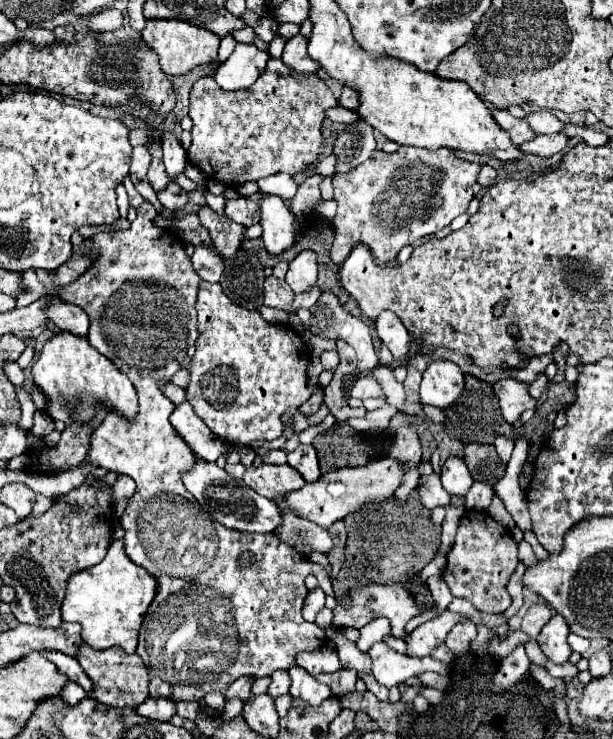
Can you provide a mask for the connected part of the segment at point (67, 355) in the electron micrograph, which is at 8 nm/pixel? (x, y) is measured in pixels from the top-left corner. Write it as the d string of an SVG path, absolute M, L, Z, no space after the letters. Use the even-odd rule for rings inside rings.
M68 331L46 341L38 361L32 365L32 381L48 401L44 413L54 421L66 423L66 427L74 421L92 423L100 407L106 407L110 413L128 421L138 413L138 399L130 379L120 373L110 359L90 347L88 339L80 339Z

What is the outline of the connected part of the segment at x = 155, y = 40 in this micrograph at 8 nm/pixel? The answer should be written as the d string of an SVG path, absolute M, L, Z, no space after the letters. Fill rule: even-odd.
M148 19L146 27L142 29L142 39L146 41L146 45L158 53L160 57L160 65L162 71L166 75L186 75L188 71L192 71L198 65L210 63L216 59L218 55L218 45L220 45L220 37L210 33L208 29L190 25L186 21L178 21L178 19Z

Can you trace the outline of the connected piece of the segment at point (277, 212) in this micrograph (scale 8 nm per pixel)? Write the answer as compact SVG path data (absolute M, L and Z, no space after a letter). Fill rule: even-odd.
M270 195L260 203L262 227L264 227L264 249L276 257L292 247L294 243L294 217L286 211L280 197Z

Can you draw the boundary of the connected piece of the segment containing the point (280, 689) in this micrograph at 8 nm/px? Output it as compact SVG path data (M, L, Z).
M276 671L270 679L272 679L272 683L268 685L268 695L270 695L272 699L276 699L276 697L288 693L288 687L290 687L288 671Z

